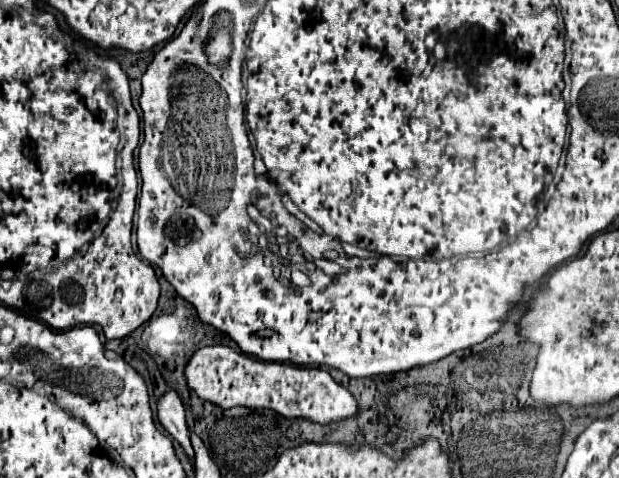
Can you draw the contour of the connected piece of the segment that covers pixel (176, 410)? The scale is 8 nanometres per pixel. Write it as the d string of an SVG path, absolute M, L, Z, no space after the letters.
M169 390L163 394L163 398L159 398L157 402L157 410L159 410L159 422L163 424L163 428L183 446L187 458L193 462L193 446L191 446L191 436L189 436L189 428L185 422L185 408L179 400L179 396Z

